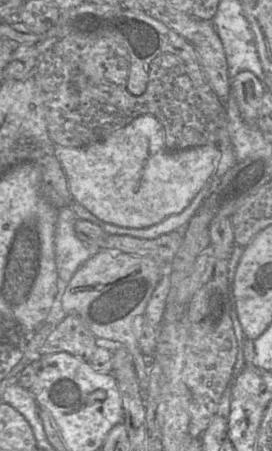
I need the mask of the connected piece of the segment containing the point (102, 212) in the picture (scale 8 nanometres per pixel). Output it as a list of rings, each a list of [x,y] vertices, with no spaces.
[[[152,114],[138,116],[102,141],[82,147],[58,146],[56,149],[56,157],[66,174],[73,201],[107,223],[128,228],[146,228],[181,213],[211,179],[219,156],[217,145],[170,151],[165,144],[164,128]]]

